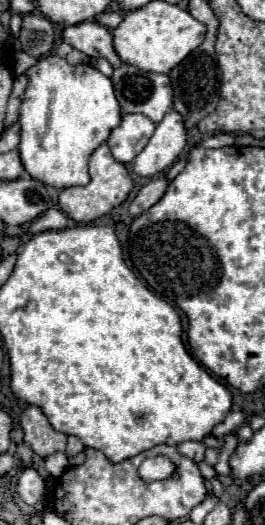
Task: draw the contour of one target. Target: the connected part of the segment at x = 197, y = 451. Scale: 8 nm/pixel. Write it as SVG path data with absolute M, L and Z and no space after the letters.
M186 441L186 443L180 443L180 445L178 445L178 451L180 451L184 457L190 457L192 461L200 463L200 461L204 459L206 445L200 443L200 441Z

